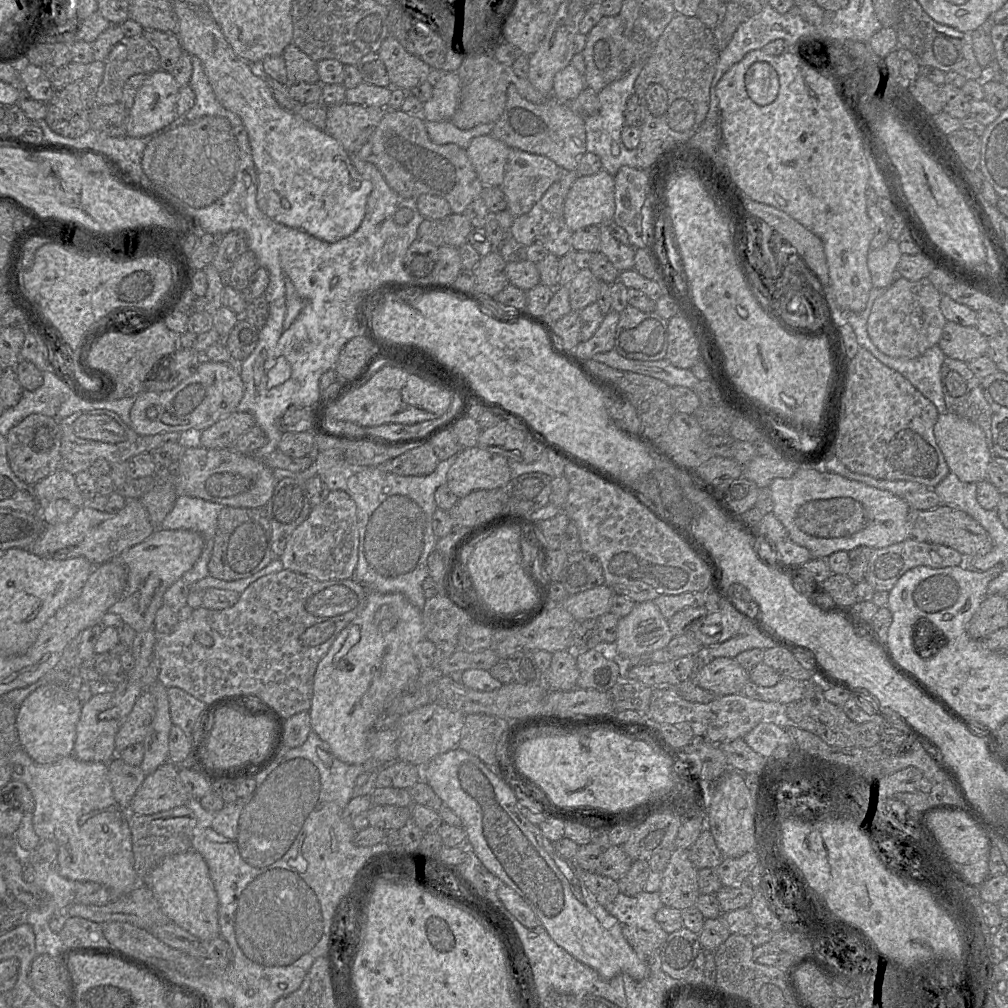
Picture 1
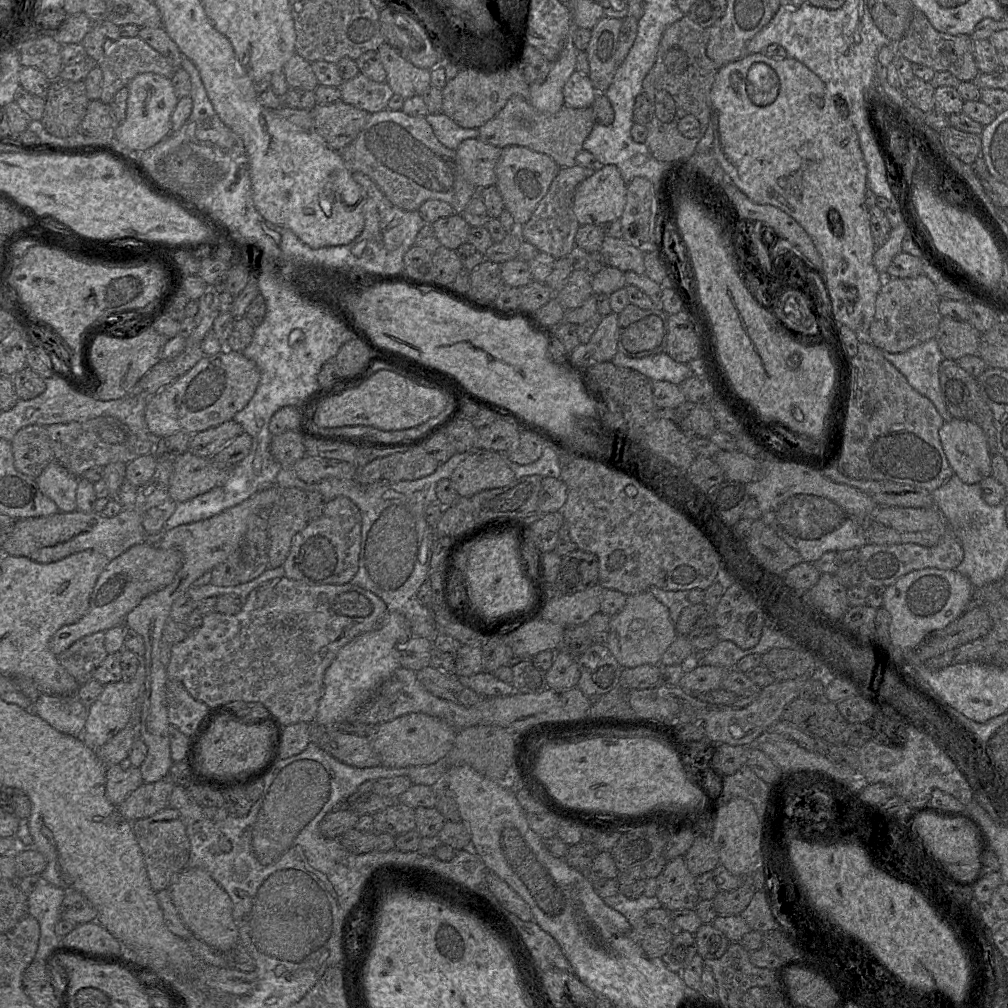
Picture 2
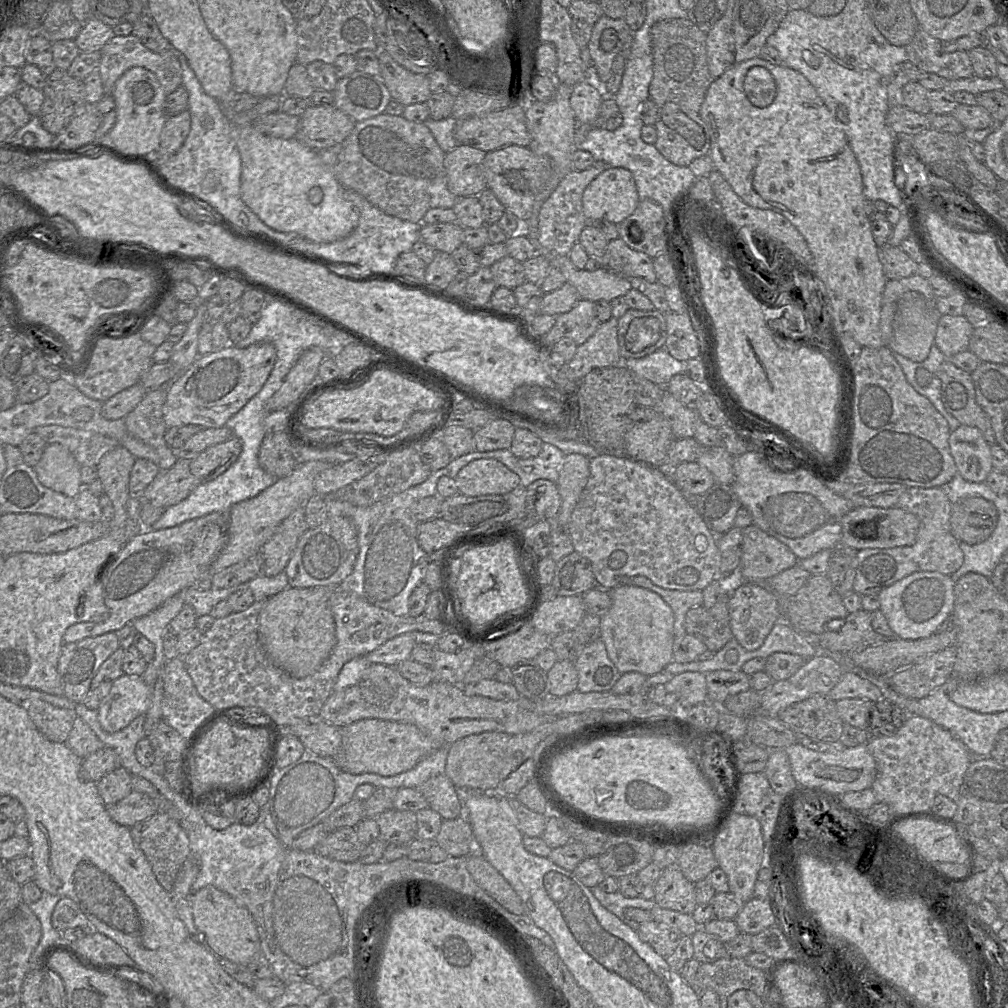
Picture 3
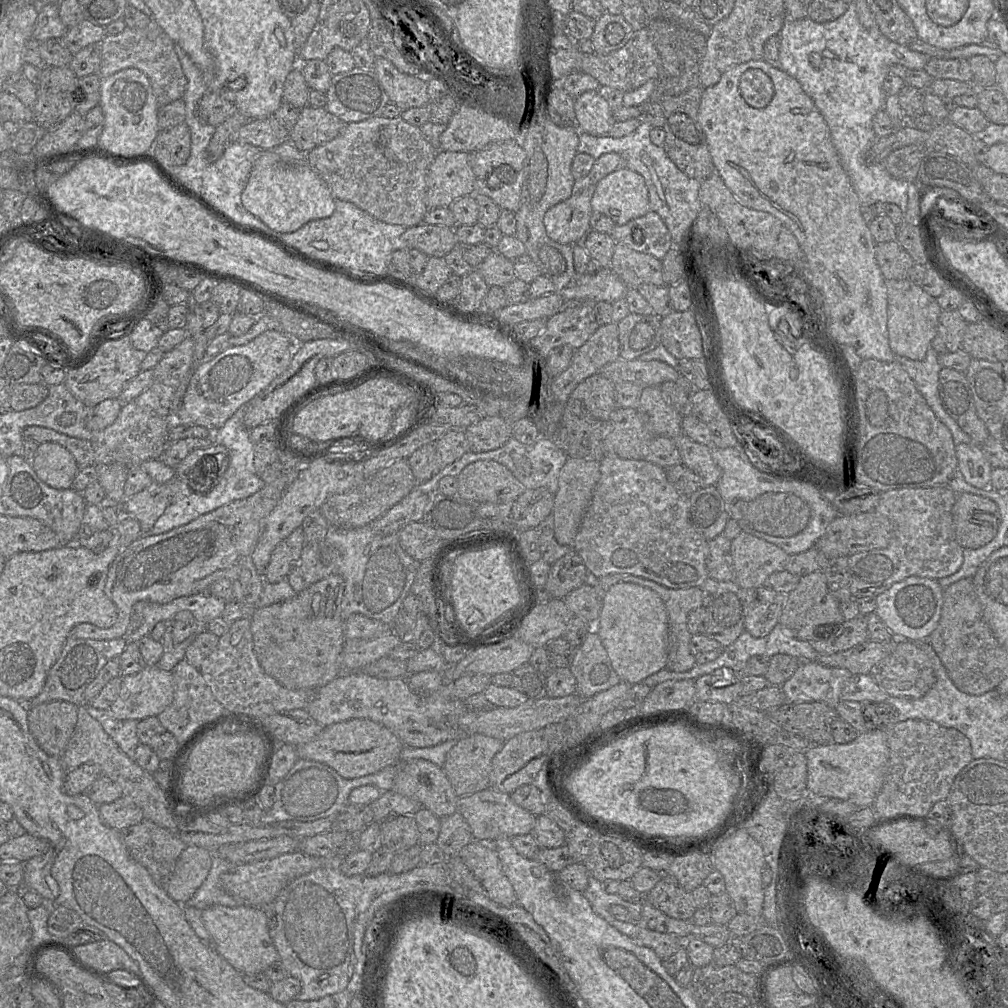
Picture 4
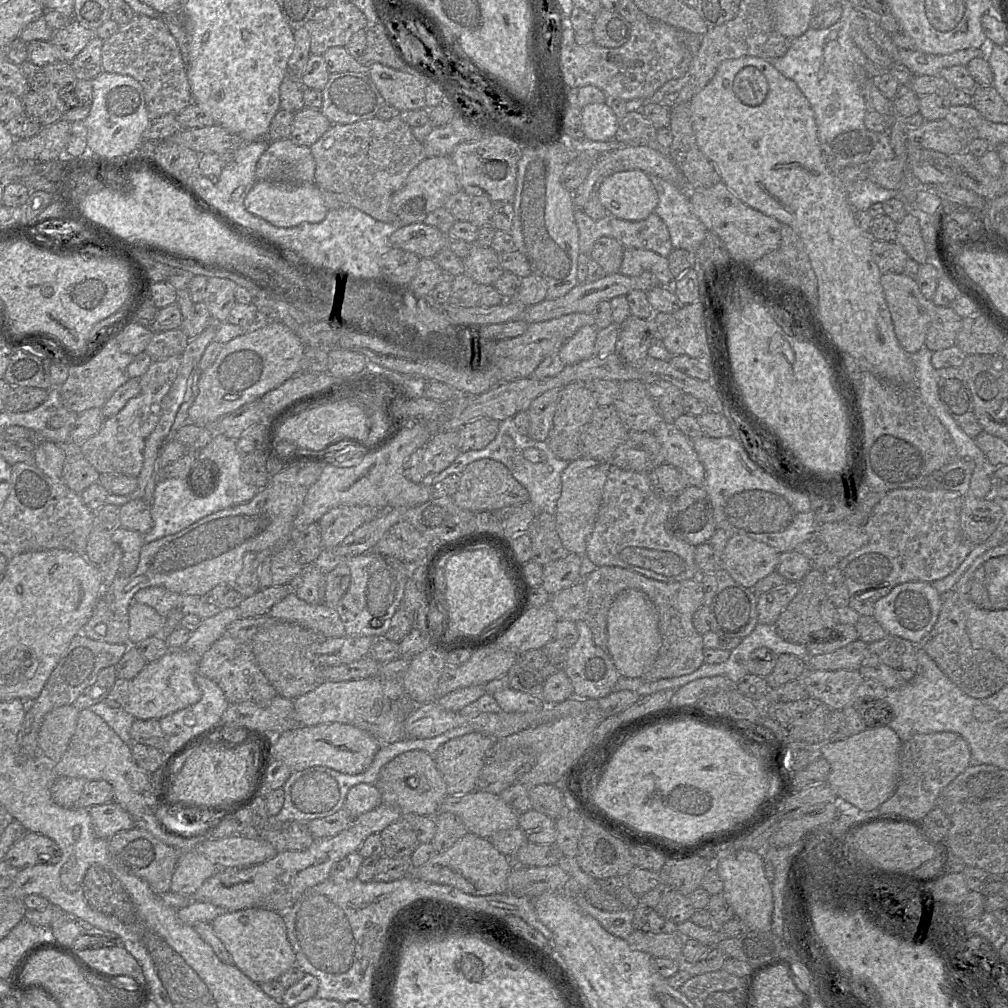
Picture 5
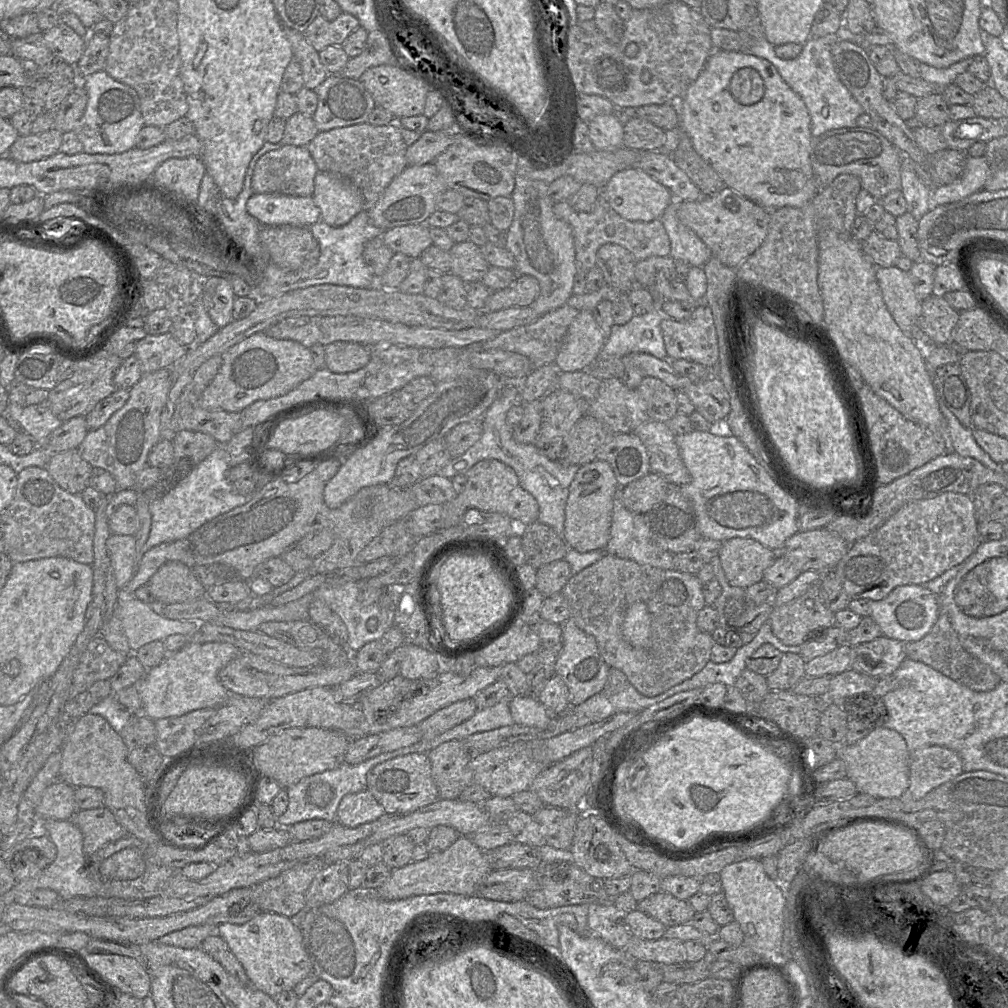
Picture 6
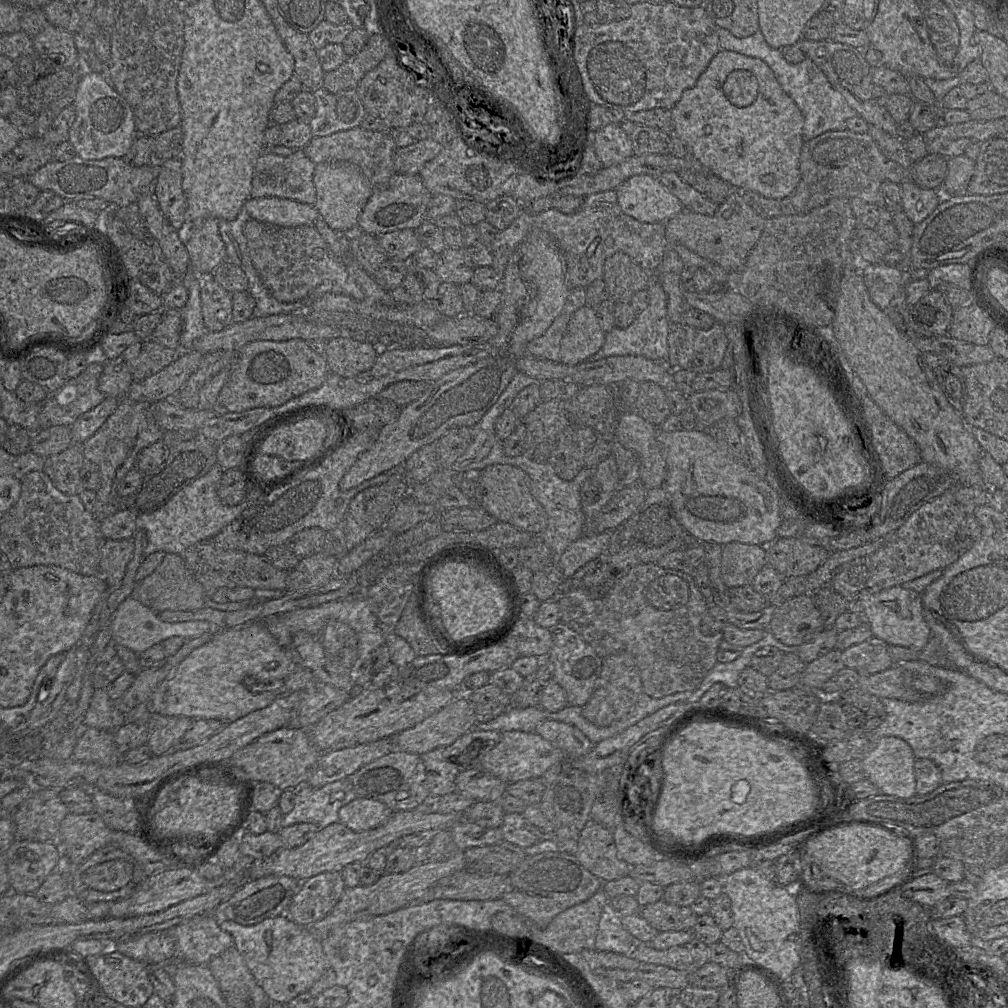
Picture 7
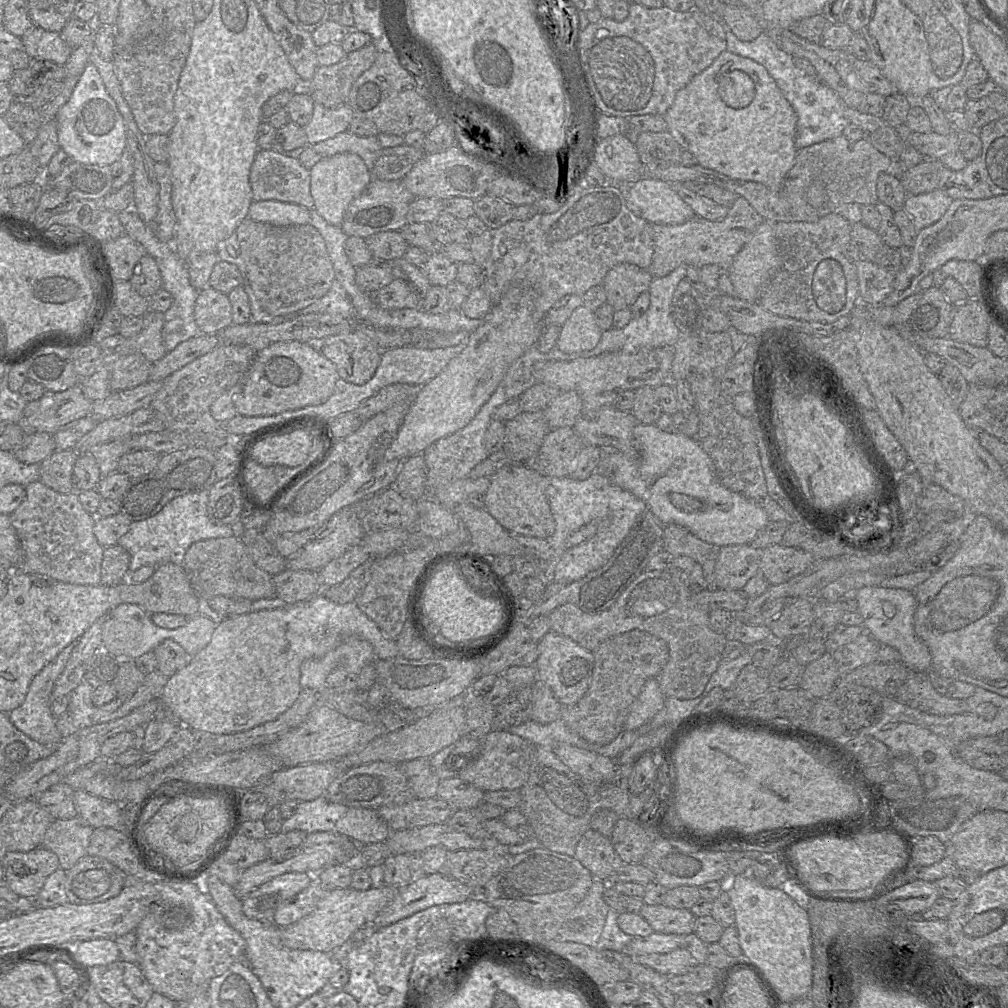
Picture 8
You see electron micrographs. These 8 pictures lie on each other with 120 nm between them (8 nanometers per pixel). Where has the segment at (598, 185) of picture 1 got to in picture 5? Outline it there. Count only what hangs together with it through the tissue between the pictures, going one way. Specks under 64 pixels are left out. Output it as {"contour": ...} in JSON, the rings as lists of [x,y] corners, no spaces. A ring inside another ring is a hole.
{"contour":[[[627,170],[607,177],[597,196],[608,214],[626,221],[641,221],[651,215],[658,194],[648,174],[641,170]]]}

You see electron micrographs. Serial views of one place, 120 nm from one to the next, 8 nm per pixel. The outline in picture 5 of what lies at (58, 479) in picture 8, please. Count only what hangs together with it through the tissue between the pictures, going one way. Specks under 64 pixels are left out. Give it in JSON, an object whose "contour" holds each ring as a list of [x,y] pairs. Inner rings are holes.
{"contour":[[[83,455],[66,456],[62,481],[74,492],[80,494],[92,484],[98,482],[100,473]]]}

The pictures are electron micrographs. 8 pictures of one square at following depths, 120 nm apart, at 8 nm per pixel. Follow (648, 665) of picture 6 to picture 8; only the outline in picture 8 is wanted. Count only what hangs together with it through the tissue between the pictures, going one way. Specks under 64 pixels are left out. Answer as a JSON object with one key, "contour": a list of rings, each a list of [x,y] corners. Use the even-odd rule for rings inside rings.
{"contour":[[[645,570],[610,608],[602,612],[587,613],[567,603],[555,608],[549,618],[550,630],[572,639],[591,652],[606,639],[634,629],[664,640],[668,646],[669,660],[655,678],[665,698],[698,698],[717,670],[727,642],[725,634],[711,629],[709,612],[693,603],[693,594],[687,583],[682,583],[667,571]]]}

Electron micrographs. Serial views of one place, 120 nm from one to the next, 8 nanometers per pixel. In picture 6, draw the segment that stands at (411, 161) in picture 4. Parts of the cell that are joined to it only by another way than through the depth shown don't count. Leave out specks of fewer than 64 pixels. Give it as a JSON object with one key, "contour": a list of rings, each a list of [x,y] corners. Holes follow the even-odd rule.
{"contour":[[[396,122],[382,126],[361,123],[318,132],[307,149],[319,171],[336,174],[361,191],[365,209],[373,207],[390,182],[408,166],[407,145]]]}

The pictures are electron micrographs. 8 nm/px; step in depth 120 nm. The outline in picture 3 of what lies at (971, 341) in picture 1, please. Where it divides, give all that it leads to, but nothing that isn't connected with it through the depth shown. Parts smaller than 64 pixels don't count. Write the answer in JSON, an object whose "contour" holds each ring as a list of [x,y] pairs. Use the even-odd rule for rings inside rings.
{"contour":[[[940,315],[934,344],[945,355],[946,359],[967,350],[973,326],[964,315]]]}

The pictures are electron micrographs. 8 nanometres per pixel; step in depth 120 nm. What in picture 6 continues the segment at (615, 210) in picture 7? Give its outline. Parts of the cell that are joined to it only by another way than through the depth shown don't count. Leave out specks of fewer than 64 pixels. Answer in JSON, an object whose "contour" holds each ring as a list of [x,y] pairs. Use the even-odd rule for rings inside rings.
{"contour":[[[602,191],[596,201],[594,210],[590,213],[578,212],[569,204],[568,200],[554,203],[554,213],[564,221],[566,221],[571,229],[574,238],[576,272],[581,277],[581,273],[588,273],[590,269],[596,266],[596,253],[604,244],[617,244],[627,249],[636,261],[641,261],[652,256],[667,257],[670,256],[670,239],[660,219],[651,222],[633,222],[622,218],[616,211],[612,209],[607,200],[604,198]]]}

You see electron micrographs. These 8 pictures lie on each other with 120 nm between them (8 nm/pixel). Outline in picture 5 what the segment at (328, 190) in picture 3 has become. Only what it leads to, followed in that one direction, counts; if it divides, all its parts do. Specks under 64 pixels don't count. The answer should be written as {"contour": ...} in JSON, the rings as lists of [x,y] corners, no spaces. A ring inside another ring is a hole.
{"contour":[[[258,180],[245,197],[244,206],[249,213],[281,228],[295,227],[303,222],[319,223],[324,220],[329,211],[323,198],[323,191],[315,183],[301,184]]]}

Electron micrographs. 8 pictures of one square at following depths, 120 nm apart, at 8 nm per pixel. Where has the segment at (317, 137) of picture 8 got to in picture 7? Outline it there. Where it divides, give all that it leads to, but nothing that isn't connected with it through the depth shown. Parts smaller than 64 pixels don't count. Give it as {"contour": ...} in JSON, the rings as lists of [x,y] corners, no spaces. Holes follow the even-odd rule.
{"contour":[[[319,87],[313,91],[313,95],[316,113],[309,122],[312,137],[329,136],[360,127],[367,114],[356,89],[331,93]]]}

